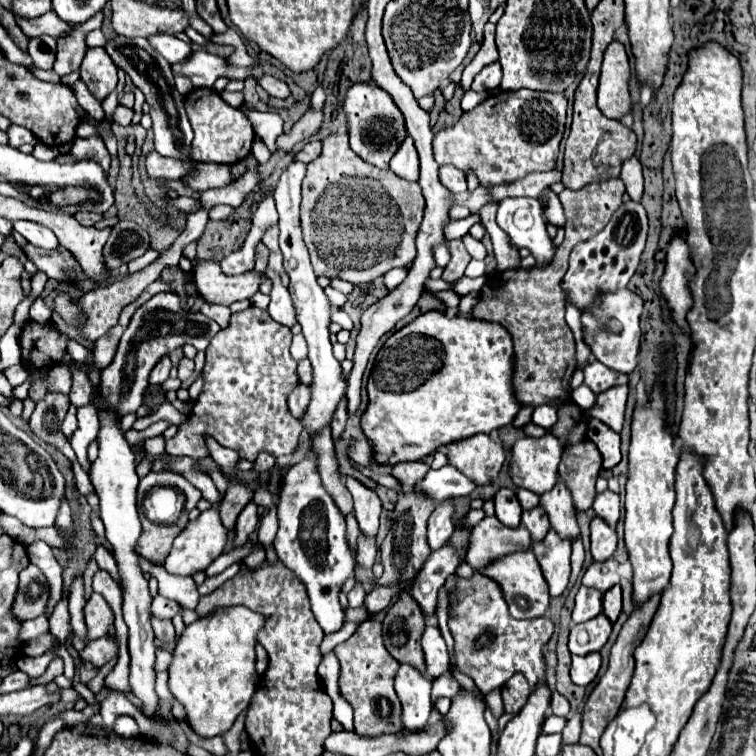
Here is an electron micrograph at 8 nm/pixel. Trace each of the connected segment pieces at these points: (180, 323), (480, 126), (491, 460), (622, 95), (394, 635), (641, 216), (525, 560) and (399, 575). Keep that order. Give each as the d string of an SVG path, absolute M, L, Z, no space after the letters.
M162 292L152 296L144 306L140 306L128 328L124 330L116 356L108 368L102 370L102 382L100 382L100 394L104 400L108 400L110 406L118 408L120 416L126 412L140 408L140 370L148 368L148 360L160 360L162 356L170 354L174 348L180 348L184 344L192 344L196 350L206 350L208 342L216 336L220 326L206 318L200 312L186 312L180 306L180 298L170 292Z
M516 90L516 92L498 92L498 94L492 94L490 98L486 98L482 104L478 104L474 110L470 112L464 112L462 118L450 126L450 128L444 128L440 130L436 136L434 136L434 160L438 164L454 164L456 168L468 172L468 170L474 170L480 184L482 186L498 186L502 182L512 182L512 180L518 180L530 172L540 172L540 170L552 170L556 166L556 156L558 156L558 146L560 146L560 140L562 140L562 134L564 134L564 124L566 124L566 98L564 94L556 94L556 92L534 92L534 90Z
M476 434L446 446L448 462L474 480L478 486L490 484L502 464L504 464L504 448L498 436L490 434Z
M612 40L604 52L604 64L598 86L598 108L604 116L620 120L624 114L630 112L628 80L630 64L626 48L620 42Z
M402 592L400 598L390 606L384 618L384 644L386 650L402 664L410 664L424 672L424 654L420 636L424 632L424 618L416 600Z
M626 202L622 204L606 224L602 232L592 236L586 242L580 242L570 252L570 266L562 282L562 290L566 298L570 298L578 310L584 310L586 306L592 306L594 296L598 292L614 292L628 284L632 274L636 272L640 264L640 254L644 250L648 234L648 218L644 212L644 206L638 202Z
M532 550L526 552L514 552L508 556L502 556L500 560L494 560L492 564L488 564L488 568L476 570L488 578L496 578L496 582L500 584L500 590L504 592L504 600L510 608L510 614L514 618L538 618L544 616L548 602L550 602L550 594L548 594L548 584L544 584L544 576L540 572L540 566L536 564L536 556Z
M412 490L404 492L398 498L396 508L392 512L392 532L388 532L386 540L382 542L384 574L376 578L376 586L388 586L400 580L410 580L422 568L424 560L430 554L430 548L426 542L426 524L434 508L436 504L432 504L432 500L424 500L424 496L412 496Z

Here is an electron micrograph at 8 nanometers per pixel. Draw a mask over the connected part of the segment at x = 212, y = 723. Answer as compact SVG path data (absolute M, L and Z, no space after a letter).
M244 606L222 608L212 616L200 618L180 634L168 666L168 688L186 710L186 724L200 736L212 738L232 728L240 712L248 708L256 692L258 674L254 668L256 632L264 618Z

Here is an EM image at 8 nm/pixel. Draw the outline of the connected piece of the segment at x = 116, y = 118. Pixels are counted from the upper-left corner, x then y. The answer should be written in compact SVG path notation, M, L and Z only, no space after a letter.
M118 106L118 108L114 110L114 114L112 114L110 118L106 118L106 120L108 120L110 124L122 124L122 126L128 126L130 120L132 120L132 116L134 116L134 112L132 112L130 108Z

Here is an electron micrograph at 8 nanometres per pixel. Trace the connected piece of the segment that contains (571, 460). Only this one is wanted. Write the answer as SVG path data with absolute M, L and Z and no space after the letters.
M584 440L576 446L568 446L564 450L558 474L572 494L576 512L586 512L592 508L592 502L596 498L594 482L598 478L600 468L602 456L590 440Z

